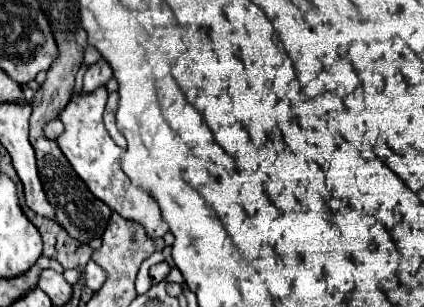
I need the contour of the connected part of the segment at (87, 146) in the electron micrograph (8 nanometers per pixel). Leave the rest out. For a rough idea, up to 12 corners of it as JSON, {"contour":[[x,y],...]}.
{"contour":[[105,88],[75,94],[57,144],[93,196],[149,238],[169,228],[121,170]]}

